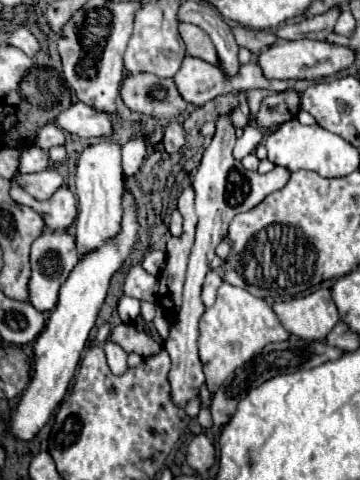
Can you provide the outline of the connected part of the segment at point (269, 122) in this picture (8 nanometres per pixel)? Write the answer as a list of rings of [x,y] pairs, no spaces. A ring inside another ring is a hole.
[[[286,91],[286,93],[274,93],[264,97],[260,111],[256,115],[256,123],[260,127],[272,129],[276,125],[282,125],[290,119],[294,119],[300,111],[300,97],[294,91]]]

